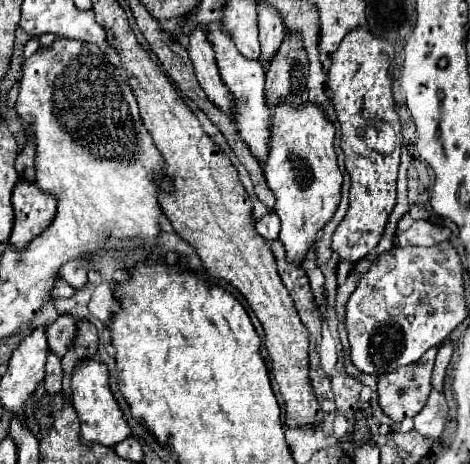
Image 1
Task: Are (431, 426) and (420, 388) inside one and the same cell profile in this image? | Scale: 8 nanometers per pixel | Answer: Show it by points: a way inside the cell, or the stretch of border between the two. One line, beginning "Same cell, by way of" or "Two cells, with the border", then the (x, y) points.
Two cells, with the border (414, 419), (416, 414), (421, 412), (422, 408), (426, 405), (428, 396), (433, 389)

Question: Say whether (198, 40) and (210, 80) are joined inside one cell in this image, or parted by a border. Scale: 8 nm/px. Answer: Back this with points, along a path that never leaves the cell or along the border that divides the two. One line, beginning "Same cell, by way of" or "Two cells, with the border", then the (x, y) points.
Same cell, by way of (203, 72)

